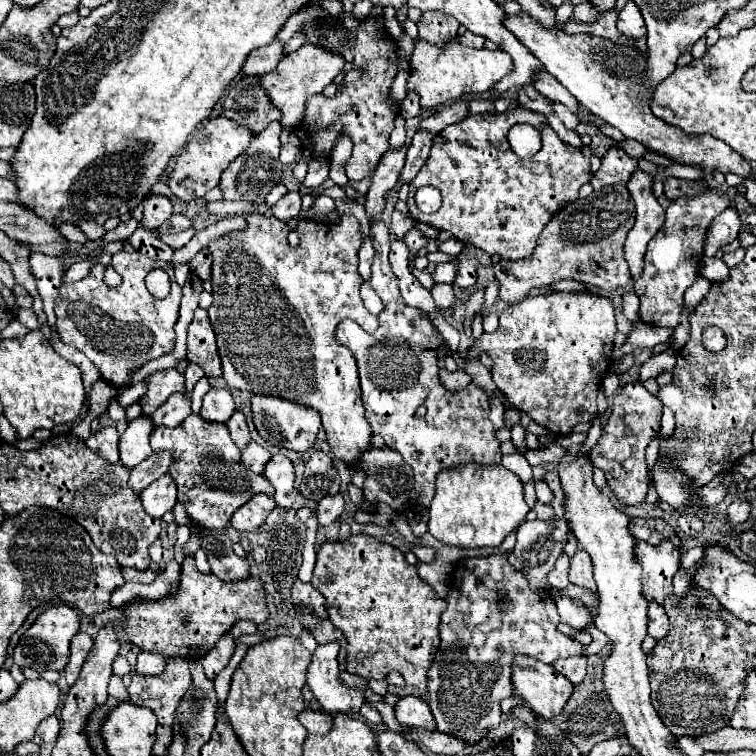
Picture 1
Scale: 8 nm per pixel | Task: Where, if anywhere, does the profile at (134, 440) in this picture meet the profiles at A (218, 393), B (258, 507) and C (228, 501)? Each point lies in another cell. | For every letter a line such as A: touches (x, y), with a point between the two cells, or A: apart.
A: apart
B: apart
C: touches (149, 439)

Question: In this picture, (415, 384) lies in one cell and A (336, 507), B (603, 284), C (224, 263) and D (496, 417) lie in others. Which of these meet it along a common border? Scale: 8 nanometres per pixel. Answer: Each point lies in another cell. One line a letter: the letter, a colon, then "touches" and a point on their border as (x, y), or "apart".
A: apart
B: apart
C: touches (356, 360)
D: touches (490, 414)

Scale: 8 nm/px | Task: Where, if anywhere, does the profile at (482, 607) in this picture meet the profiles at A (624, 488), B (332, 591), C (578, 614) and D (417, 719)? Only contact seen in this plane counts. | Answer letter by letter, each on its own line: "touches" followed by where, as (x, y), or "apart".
A: apart
B: touches (437, 649)
C: touches (557, 610)
D: touches (431, 713)

